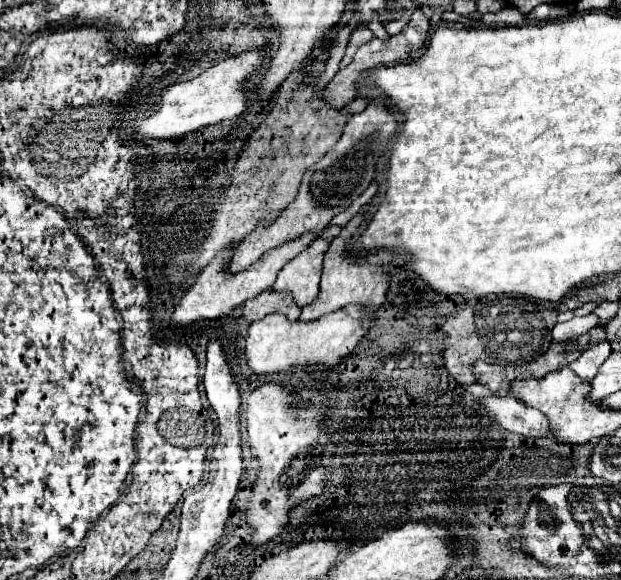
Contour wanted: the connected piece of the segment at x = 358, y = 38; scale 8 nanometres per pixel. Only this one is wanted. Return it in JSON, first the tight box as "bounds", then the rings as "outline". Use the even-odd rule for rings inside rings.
{"bounds":[340,29,374,67],"outline":[[[356,29],[352,35],[350,35],[350,41],[348,41],[348,47],[346,47],[346,55],[344,55],[344,59],[342,59],[342,63],[340,63],[340,67],[346,67],[352,59],[354,59],[354,53],[356,53],[356,49],[358,47],[362,47],[366,41],[370,41],[374,35],[372,35],[372,31],[370,29]]]}

